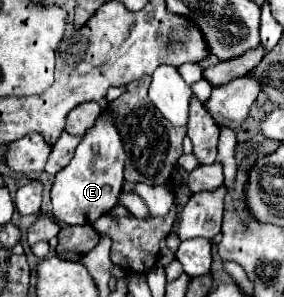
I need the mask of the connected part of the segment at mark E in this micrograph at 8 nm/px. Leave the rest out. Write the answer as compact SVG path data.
M104 115L98 117L96 125L88 129L82 143L76 147L76 153L62 171L56 173L52 185L52 211L60 223L66 225L84 225L94 223L98 217L108 213L122 191L124 183L124 147L120 133L112 121L112 117Z

